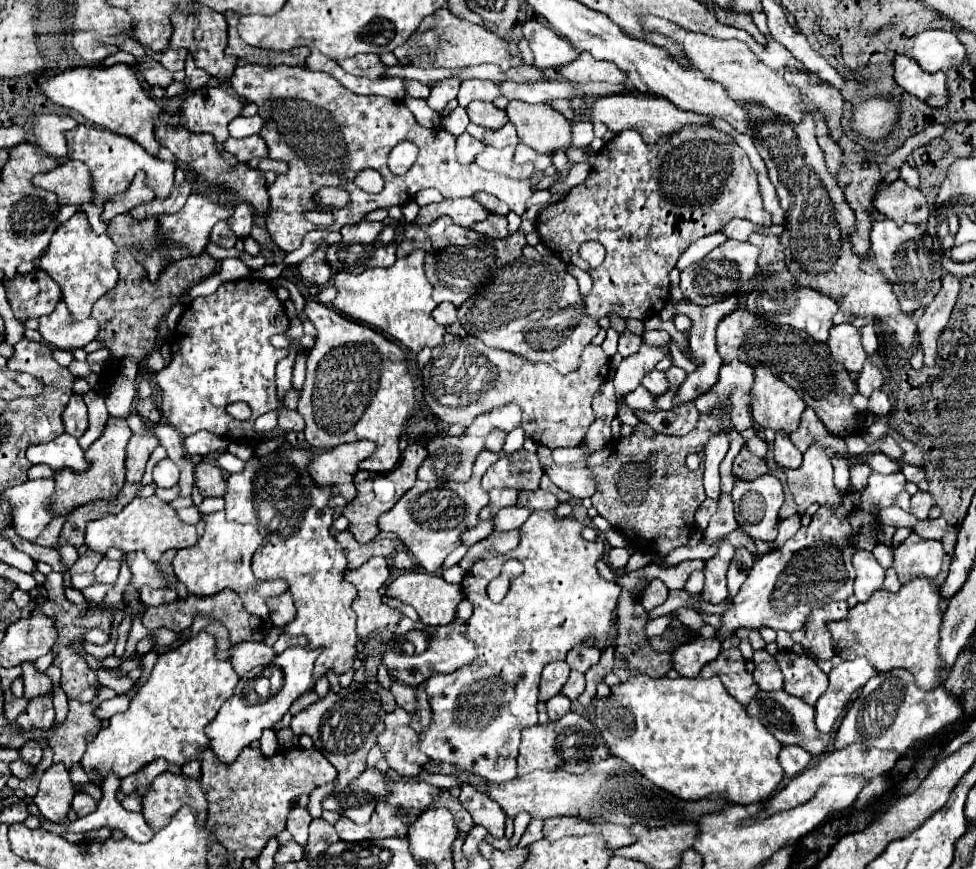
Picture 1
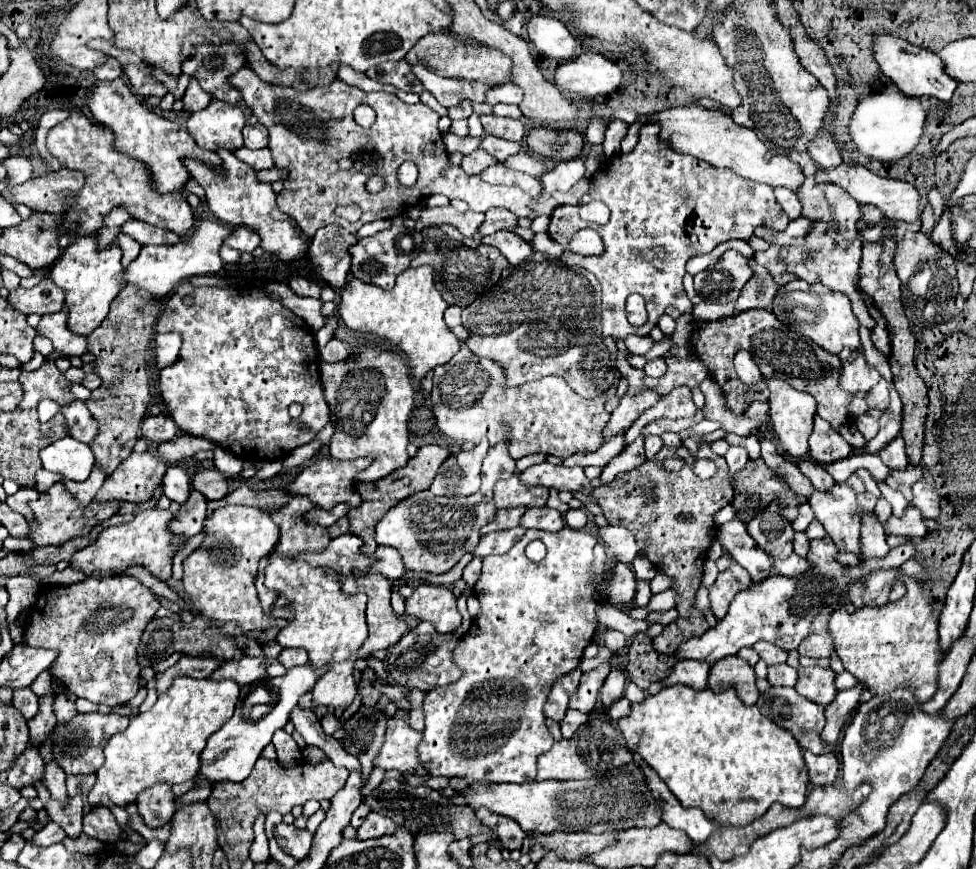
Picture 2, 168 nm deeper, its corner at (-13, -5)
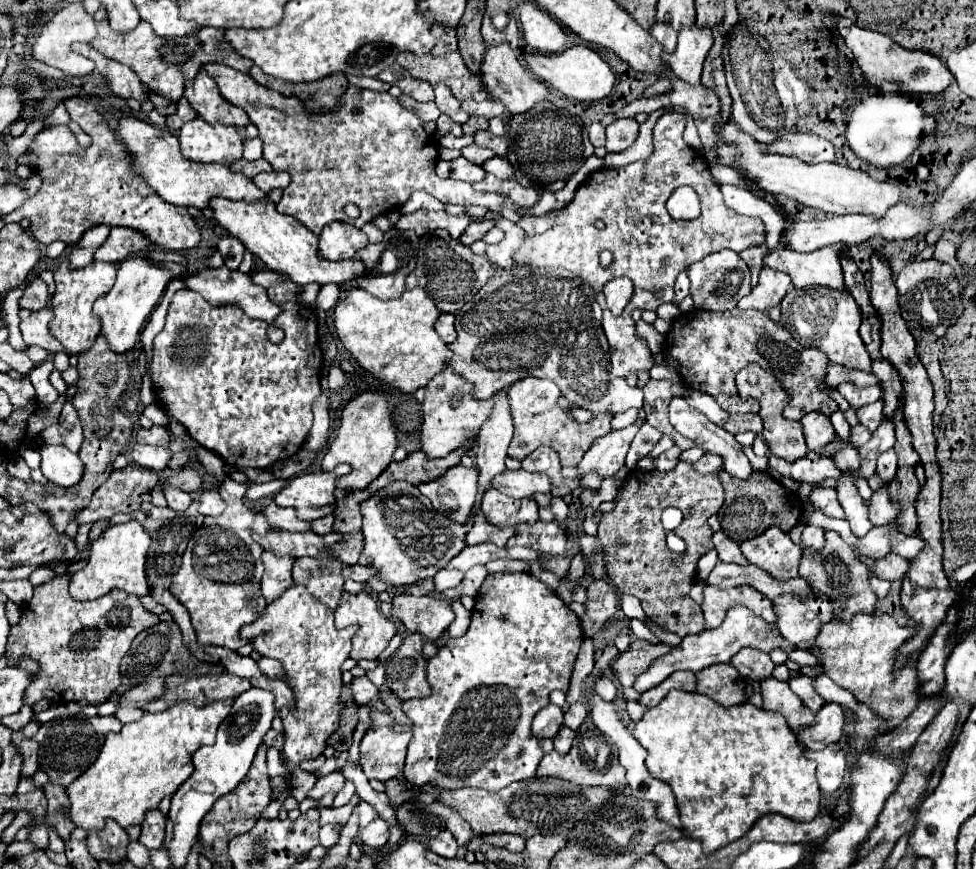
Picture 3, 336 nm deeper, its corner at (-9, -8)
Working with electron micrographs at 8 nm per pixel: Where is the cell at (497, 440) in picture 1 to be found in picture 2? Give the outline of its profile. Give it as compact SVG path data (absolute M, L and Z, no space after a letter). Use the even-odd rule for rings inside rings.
M465 344L447 362L435 368L433 374L433 414L437 426L449 438L479 444L483 436L495 446L509 432L507 450L511 458L523 458L527 454L553 454L567 458L575 452L593 452L603 444L601 430L609 420L603 404L615 396L615 386L597 394L597 398L581 398L573 392L561 376L545 376L537 382L529 382L517 388L505 386L505 370L489 358L477 358Z

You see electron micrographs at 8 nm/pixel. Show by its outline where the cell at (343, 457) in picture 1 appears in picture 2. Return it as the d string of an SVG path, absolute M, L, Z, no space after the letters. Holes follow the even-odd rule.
M357 458L357 460L347 460L347 462L339 462L339 460L321 460L321 462L315 462L307 468L303 468L295 480L289 484L289 490L293 494L303 494L303 496L309 496L313 504L317 504L319 508L323 510L329 510L341 502L349 504L351 508L355 506L361 506L361 496L357 494L357 488L355 488L355 474L365 470L369 464L373 462L373 458Z

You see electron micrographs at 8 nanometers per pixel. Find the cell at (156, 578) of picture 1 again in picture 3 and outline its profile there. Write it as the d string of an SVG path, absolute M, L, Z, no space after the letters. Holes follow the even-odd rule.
M55 575L51 581L37 585L33 599L21 611L19 623L11 625L11 631L7 637L7 665L19 667L19 661L25 657L39 663L39 671L29 673L31 683L29 683L29 689L25 689L25 705L35 705L41 699L47 699L53 703L71 703L71 701L87 699L91 701L91 705L99 707L109 699L111 691L121 685L119 661L129 651L135 635L159 623L157 615L145 611L139 599L125 591L113 591L95 601L81 603L71 599L67 587L69 587L67 575Z

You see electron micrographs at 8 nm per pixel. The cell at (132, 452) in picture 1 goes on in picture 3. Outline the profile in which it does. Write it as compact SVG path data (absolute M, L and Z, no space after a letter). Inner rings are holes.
M132 464L113 470L109 479L93 495L89 507L75 519L83 525L109 519L115 513L133 513L141 505L141 495L149 493L156 484L157 473L133 467Z

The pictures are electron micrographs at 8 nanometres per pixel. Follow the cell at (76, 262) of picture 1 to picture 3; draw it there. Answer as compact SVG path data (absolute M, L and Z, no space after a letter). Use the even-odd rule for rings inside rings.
M61 261L59 267L55 269L55 295L51 299L51 311L53 311L53 319L49 323L49 331L51 335L65 347L65 351L69 355L79 355L91 349L93 339L97 339L99 335L99 321L93 317L91 309L93 303L97 301L97 297L101 297L101 293L109 293L109 289L113 287L117 275L117 267L111 263L91 263L83 269L69 269L69 261Z

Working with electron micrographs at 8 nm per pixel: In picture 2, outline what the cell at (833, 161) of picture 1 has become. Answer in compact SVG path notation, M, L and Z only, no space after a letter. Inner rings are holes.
M819 138L815 140L813 144L809 144L809 154L813 154L813 160L819 164L819 166L825 166L827 170L833 168L833 166L839 166L843 160L841 160L841 152L837 148L837 144L831 140L831 138Z

